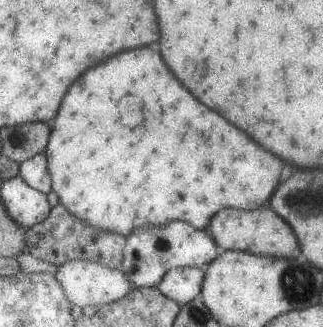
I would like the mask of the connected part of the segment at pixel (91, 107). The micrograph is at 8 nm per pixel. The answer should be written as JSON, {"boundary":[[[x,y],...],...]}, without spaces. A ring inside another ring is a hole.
{"boundary":[[[141,47],[141,49],[131,49],[125,53],[119,53],[115,57],[111,57],[107,63],[97,65],[93,69],[89,69],[85,75],[81,75],[73,85],[71,85],[71,95],[67,93],[61,102],[57,115],[53,118],[53,127],[45,155],[48,161],[48,170],[52,181],[52,190],[58,195],[60,203],[63,204],[69,213],[75,217],[82,219],[86,224],[98,230],[107,230],[123,234],[127,237],[133,230],[143,225],[163,226],[167,222],[182,221],[188,223],[198,230],[209,229],[209,224],[213,216],[225,208],[239,208],[240,210],[253,211],[261,206],[267,205],[272,198],[279,179],[281,179],[281,171],[285,167],[285,163],[281,159],[277,159],[275,155],[271,155],[269,151],[265,151],[261,145],[257,145],[253,139],[249,139],[241,129],[233,127],[229,121],[225,121],[219,113],[209,111],[209,107],[205,107],[201,101],[197,101],[189,91],[185,91],[185,87],[181,87],[181,83],[175,79],[175,75],[169,71],[169,67],[163,65],[163,59],[159,53],[151,51],[149,47]],[[125,111],[141,111],[141,123],[135,127],[125,125],[123,113]]]}

